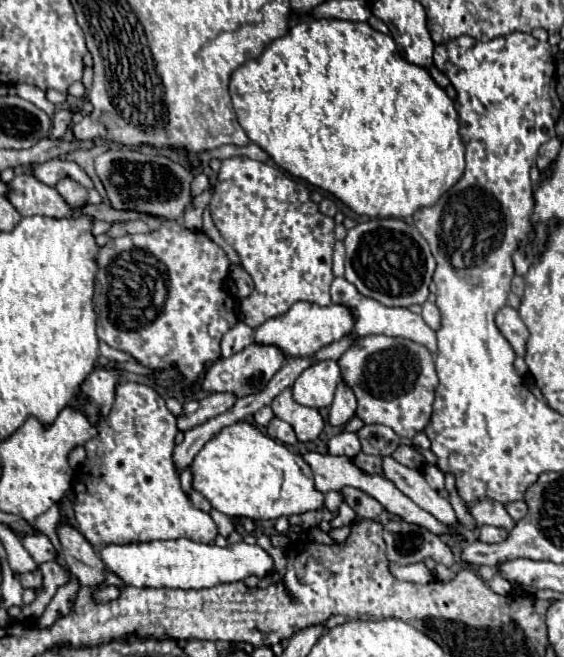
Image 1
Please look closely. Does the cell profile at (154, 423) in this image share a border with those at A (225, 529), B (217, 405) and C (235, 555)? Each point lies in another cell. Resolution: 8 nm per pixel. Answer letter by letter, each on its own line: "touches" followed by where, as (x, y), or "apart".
A: touches (214, 522)
B: touches (177, 424)
C: touches (155, 540)

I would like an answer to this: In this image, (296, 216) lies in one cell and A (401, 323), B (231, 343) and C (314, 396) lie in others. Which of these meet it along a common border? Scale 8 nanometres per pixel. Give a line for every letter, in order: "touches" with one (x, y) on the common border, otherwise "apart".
A: touches (329, 290)
B: touches (247, 324)
C: apart

